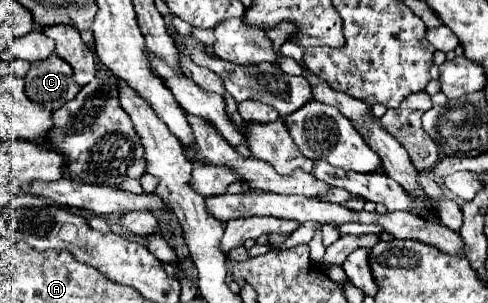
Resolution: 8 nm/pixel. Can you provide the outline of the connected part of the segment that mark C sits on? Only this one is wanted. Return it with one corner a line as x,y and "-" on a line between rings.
54,53
44,61
34,61
24,79
28,97
48,111
60,109
80,91
80,85
72,81
72,67

